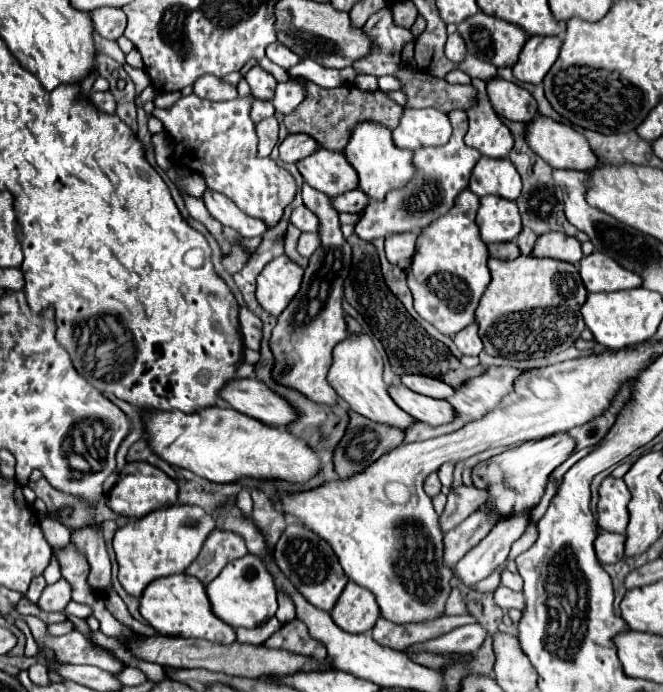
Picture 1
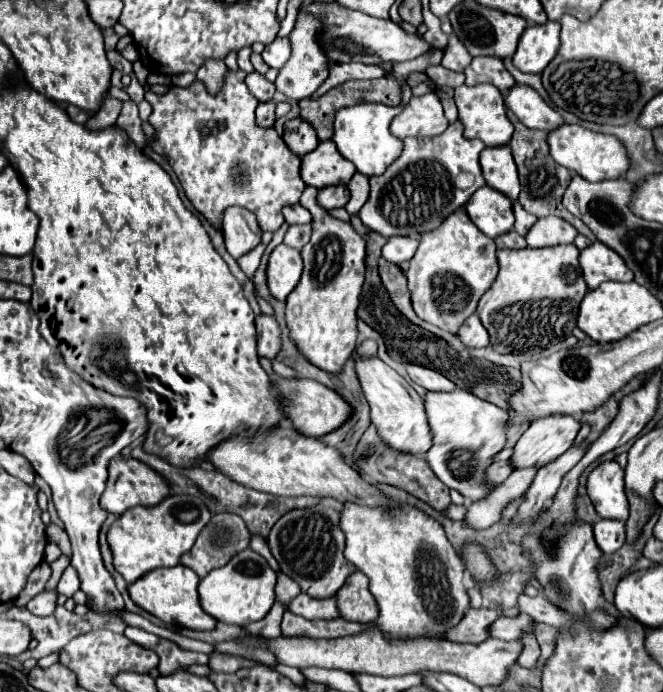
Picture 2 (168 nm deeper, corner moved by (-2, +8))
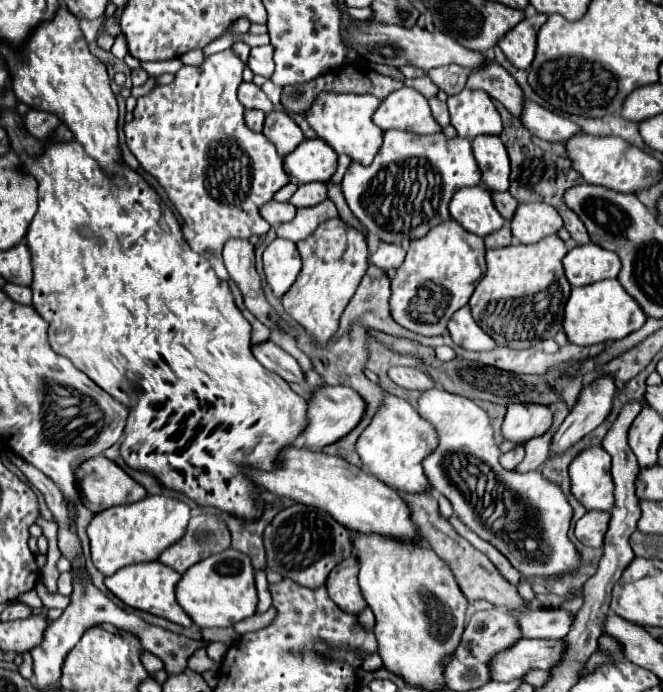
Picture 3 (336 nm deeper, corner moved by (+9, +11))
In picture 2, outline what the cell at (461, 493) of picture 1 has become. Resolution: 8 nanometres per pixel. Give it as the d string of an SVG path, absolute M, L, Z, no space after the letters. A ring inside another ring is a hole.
M494 462L494 464L490 464L490 466L486 468L484 476L486 476L486 482L490 482L490 484L500 484L500 482L504 482L504 480L510 476L510 472L512 472L510 462Z

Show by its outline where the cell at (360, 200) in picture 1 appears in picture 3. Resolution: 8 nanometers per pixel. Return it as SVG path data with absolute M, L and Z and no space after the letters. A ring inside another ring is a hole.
M309 183L309 185L301 185L289 197L289 203L295 207L313 207L313 205L325 201L325 197L327 197L327 185L325 183Z

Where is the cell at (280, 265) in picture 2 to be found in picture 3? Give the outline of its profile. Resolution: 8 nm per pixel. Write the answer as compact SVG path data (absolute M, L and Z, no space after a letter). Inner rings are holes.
M275 239L263 253L263 271L269 287L277 297L283 297L301 271L301 257L293 241Z

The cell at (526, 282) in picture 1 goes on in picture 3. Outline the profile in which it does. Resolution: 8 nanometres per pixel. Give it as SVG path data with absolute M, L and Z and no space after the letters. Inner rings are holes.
M549 235L533 245L513 243L501 249L489 249L485 255L487 273L469 299L475 321L499 345L511 349L529 349L561 331L563 309L569 299L569 281L561 259L567 247L557 235Z

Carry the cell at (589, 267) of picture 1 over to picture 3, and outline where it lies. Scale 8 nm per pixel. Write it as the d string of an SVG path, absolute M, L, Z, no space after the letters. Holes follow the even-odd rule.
M587 243L571 249L563 259L563 267L567 281L573 287L581 287L617 277L621 269L621 261L617 253L601 249L595 243Z

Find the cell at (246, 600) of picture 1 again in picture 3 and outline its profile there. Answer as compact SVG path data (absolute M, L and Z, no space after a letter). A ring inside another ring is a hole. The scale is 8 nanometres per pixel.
M229 547L223 553L199 561L183 573L181 581L175 585L177 603L199 627L233 627L237 621L251 617L257 609L253 573L251 559Z

